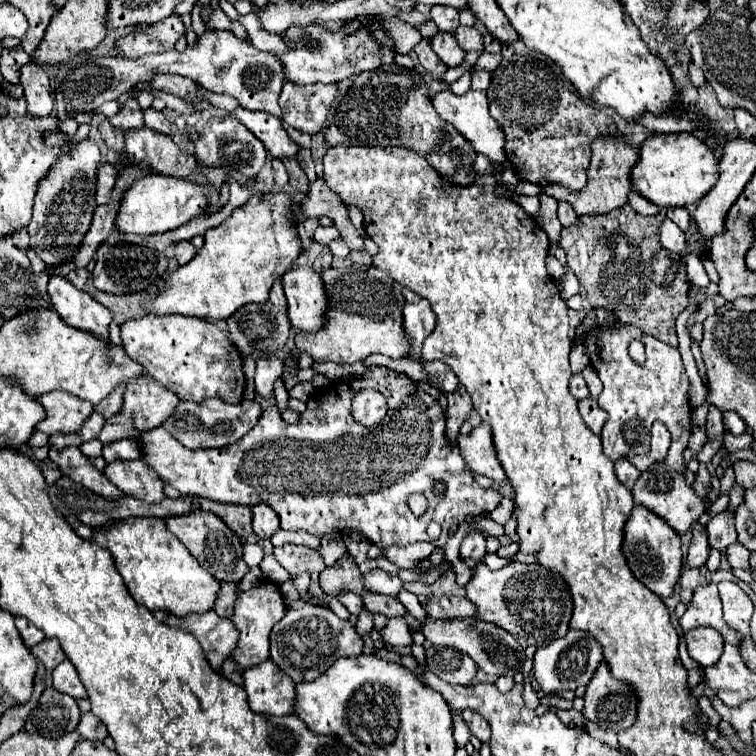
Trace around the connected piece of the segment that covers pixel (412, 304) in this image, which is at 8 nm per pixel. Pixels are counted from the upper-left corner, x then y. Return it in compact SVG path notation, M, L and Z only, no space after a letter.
M403 287L402 295L405 298L404 310L402 310L402 318L404 318L404 334L410 342L410 360L420 360L422 356L422 344L424 338L430 336L434 332L436 326L436 316L430 308L430 302L416 296L416 293L410 289Z

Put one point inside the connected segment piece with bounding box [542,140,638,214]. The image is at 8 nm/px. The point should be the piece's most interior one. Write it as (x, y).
(609, 184)

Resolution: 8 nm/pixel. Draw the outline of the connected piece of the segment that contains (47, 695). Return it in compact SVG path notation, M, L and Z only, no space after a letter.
M48 686L40 696L38 706L30 712L24 730L30 734L56 738L72 732L78 720L80 710L76 706L76 700Z

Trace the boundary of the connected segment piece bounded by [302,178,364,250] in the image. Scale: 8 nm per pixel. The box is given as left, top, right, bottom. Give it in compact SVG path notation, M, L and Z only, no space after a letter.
M324 178L314 180L310 194L302 202L302 212L308 218L314 218L314 216L332 218L336 228L342 234L342 240L348 244L348 248L350 250L364 250L364 240L358 236L358 230L350 222L348 206L342 202L342 198L338 198L338 194L334 190L330 190L326 186Z

